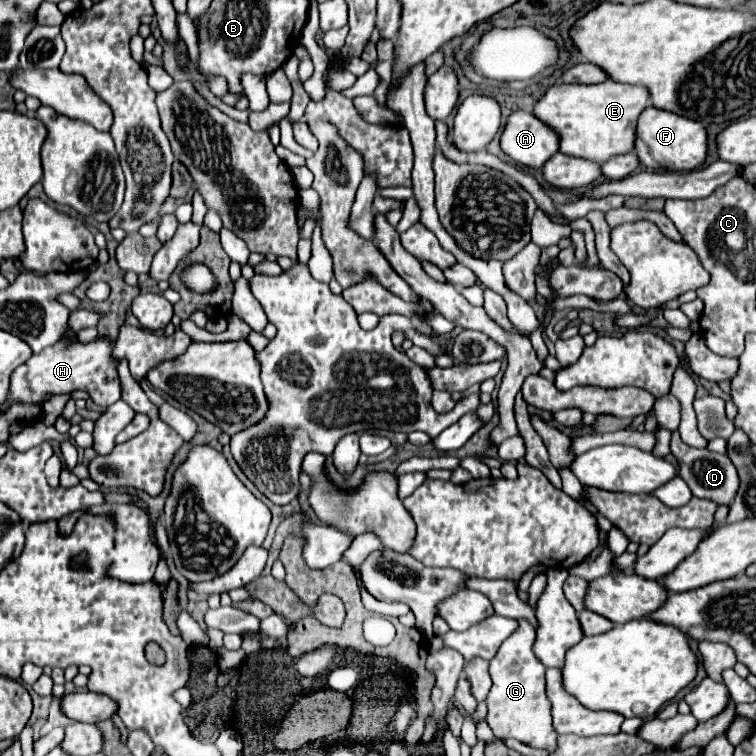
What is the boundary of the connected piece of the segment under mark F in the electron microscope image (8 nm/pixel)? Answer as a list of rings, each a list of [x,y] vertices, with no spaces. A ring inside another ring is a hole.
[[[648,106],[636,124],[634,154],[648,170],[694,170],[706,158],[706,128],[702,122]]]

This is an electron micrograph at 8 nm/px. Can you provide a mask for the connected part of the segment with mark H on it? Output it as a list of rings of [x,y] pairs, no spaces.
[[[70,326],[66,334],[54,344],[44,348],[40,354],[32,354],[22,366],[12,372],[10,400],[38,402],[44,394],[70,394],[74,390],[86,390],[94,404],[108,408],[120,400],[120,380],[118,380],[118,358],[112,356],[112,342],[108,336],[96,336],[96,340],[82,344],[74,340],[68,344]]]

